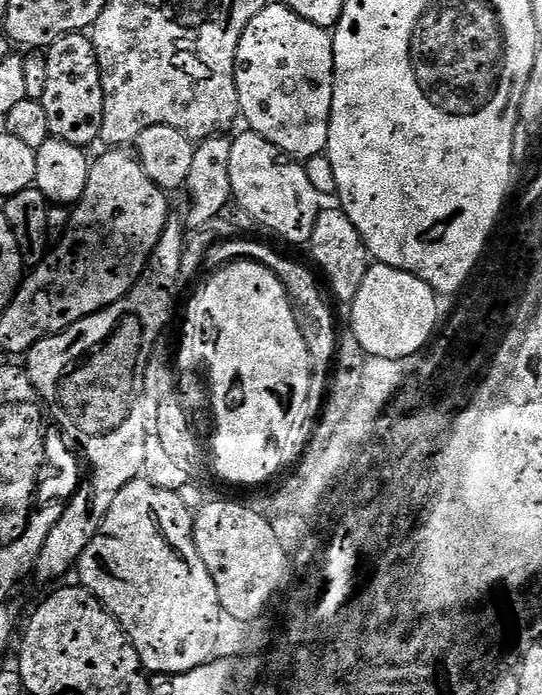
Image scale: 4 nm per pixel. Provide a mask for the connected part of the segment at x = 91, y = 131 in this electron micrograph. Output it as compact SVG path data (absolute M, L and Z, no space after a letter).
M85 33L64 35L47 49L45 56L46 85L39 101L49 119L52 136L72 145L89 147L88 144L96 142L100 137L102 114L105 110L100 63L97 62L92 39Z

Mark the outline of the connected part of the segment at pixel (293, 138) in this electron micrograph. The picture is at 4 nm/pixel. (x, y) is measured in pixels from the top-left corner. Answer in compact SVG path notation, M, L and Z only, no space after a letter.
M269 2L255 18L246 26L242 38L238 42L238 54L236 55L236 85L238 86L238 98L240 99L240 110L243 119L248 119L247 127L253 132L257 132L262 138L269 140L278 150L282 150L297 162L305 162L315 155L323 153L328 147L328 123L332 113L332 103L334 102L334 46L332 45L332 32L326 28L314 26L314 22L306 22L294 10L290 10L282 2Z

